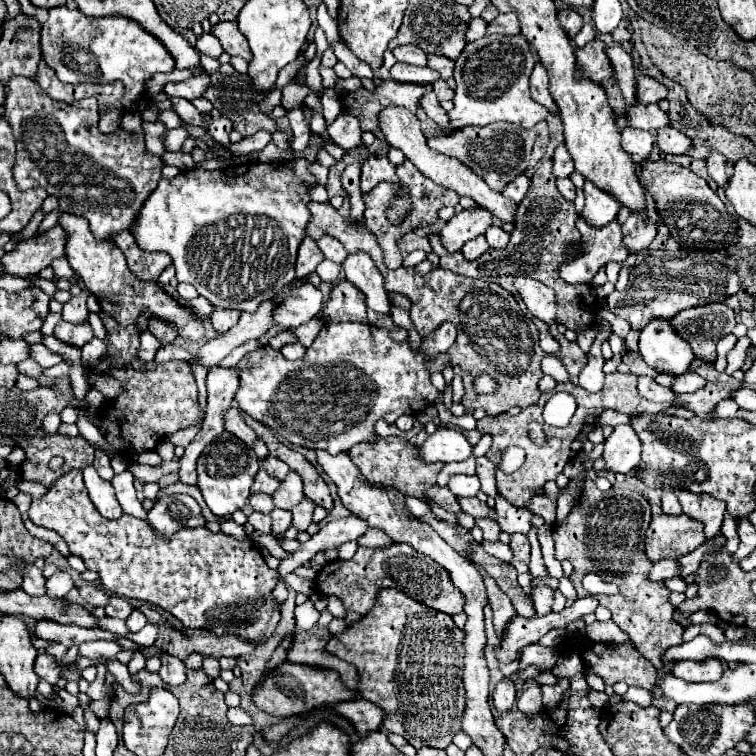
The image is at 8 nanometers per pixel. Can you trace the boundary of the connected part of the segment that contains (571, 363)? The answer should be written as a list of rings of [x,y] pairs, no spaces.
[[[549,330],[549,332],[551,332],[551,336],[561,344],[561,348],[559,348],[559,352],[557,352],[559,360],[567,366],[567,372],[569,372],[569,374],[577,376],[577,374],[585,368],[585,364],[587,364],[587,354],[585,354],[577,344],[569,342],[569,340],[567,340],[563,334],[559,334],[557,330]]]

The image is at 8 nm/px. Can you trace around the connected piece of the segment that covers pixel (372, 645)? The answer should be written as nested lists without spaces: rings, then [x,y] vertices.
[[[385,588],[379,592],[379,598],[375,602],[375,606],[371,608],[371,612],[367,616],[363,616],[361,622],[353,624],[353,626],[347,626],[347,630],[339,636],[333,636],[329,642],[327,642],[327,652],[353,664],[357,668],[357,674],[359,674],[359,686],[357,686],[357,692],[363,700],[369,700],[373,702],[375,706],[379,706],[385,716],[383,716],[383,730],[387,732],[395,732],[395,734],[401,734],[409,744],[413,744],[413,748],[421,748],[421,746],[429,746],[429,748],[439,748],[439,750],[445,750],[453,736],[461,730],[461,714],[463,714],[463,680],[461,680],[461,672],[463,672],[463,630],[459,630],[451,616],[443,614],[443,612],[435,612],[415,600],[411,600],[409,596],[405,596],[403,592],[395,590],[395,588]]]

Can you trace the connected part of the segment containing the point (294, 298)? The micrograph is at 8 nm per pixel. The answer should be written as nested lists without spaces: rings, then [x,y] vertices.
[[[311,284],[293,288],[273,310],[273,322],[279,328],[297,328],[321,312],[323,294]]]

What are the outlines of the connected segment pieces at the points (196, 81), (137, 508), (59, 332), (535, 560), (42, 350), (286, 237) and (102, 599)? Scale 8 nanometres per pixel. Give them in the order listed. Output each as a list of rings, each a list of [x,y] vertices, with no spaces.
[[[207,74],[191,76],[191,78],[183,80],[183,82],[169,82],[169,84],[165,84],[163,92],[167,96],[179,96],[179,98],[185,98],[185,100],[201,98],[203,92],[207,90],[207,80],[209,80]]]
[[[121,472],[121,474],[115,474],[113,480],[111,480],[113,488],[115,488],[115,496],[123,508],[125,514],[131,514],[135,518],[141,518],[141,520],[147,520],[147,512],[145,508],[141,506],[139,498],[137,498],[137,492],[133,488],[133,476],[129,472]]]
[[[59,322],[53,330],[53,336],[65,344],[71,344],[71,346],[77,346],[77,348],[83,348],[95,334],[89,326],[89,322],[83,322],[83,324],[67,324],[67,322]]]
[[[531,527],[527,537],[531,545],[531,557],[529,563],[529,572],[534,578],[542,578],[545,576],[546,566],[541,553],[541,547],[537,536],[538,529]]]
[[[41,342],[29,346],[29,358],[33,358],[33,360],[35,360],[39,366],[43,366],[43,368],[51,368],[51,366],[59,364],[59,360],[61,360],[61,356],[49,352]]]
[[[307,160],[289,162],[243,162],[223,170],[183,170],[171,180],[161,178],[159,188],[145,200],[141,212],[129,230],[145,252],[167,252],[173,260],[177,280],[189,282],[215,308],[233,308],[255,312],[261,302],[271,300],[279,290],[291,284],[295,276],[295,256],[301,244],[303,228],[311,218],[307,212],[309,188],[315,178],[307,172]]]
[[[81,584],[81,586],[75,586],[75,588],[79,590],[81,598],[83,598],[87,604],[91,604],[91,606],[105,606],[107,600],[109,600],[109,594],[101,592],[101,590],[99,590],[97,586],[93,586],[93,584]]]

